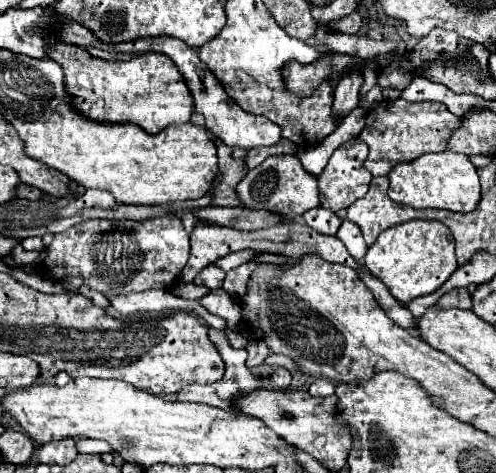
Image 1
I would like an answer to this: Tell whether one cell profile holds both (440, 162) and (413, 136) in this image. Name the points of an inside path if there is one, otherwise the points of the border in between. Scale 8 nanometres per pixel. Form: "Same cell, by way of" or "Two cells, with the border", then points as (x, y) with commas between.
Two cells, with the border (387, 176), (397, 163), (414, 161), (421, 157), (421, 155), (446, 150)

